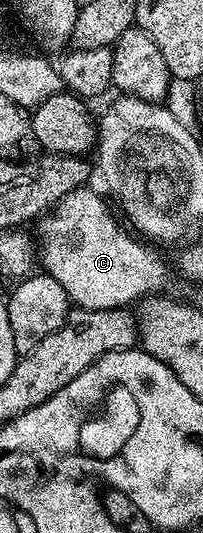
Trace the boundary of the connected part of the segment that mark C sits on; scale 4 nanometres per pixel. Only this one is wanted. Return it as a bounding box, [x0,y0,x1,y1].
[40,185,174,309]

